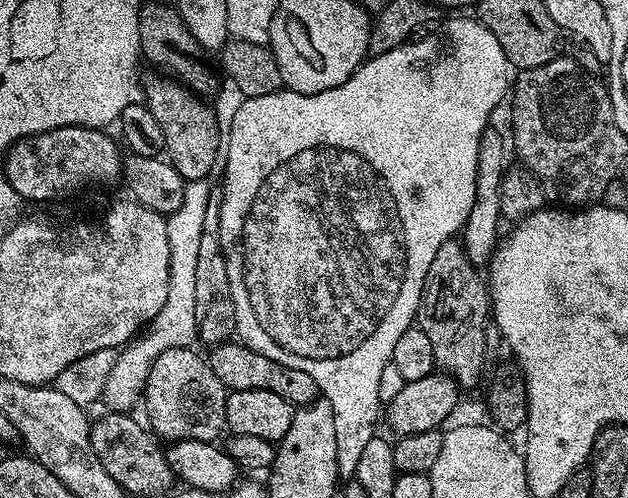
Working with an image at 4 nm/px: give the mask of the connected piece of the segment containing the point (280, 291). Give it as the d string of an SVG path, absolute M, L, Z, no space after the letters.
M469 16L469 18L452 18L437 34L425 33L423 36L417 37L411 42L405 42L404 45L394 48L390 52L382 52L381 54L372 54L367 60L361 62L360 67L342 84L338 84L334 88L330 88L326 92L318 92L317 94L303 94L302 92L294 92L293 90L282 88L278 92L274 92L270 96L254 96L253 98L245 98L244 105L238 109L234 115L234 120L226 130L226 153L222 158L222 170L224 166L224 183L222 189L222 208L220 209L220 243L224 249L226 256L226 276L230 276L230 292L234 296L234 312L236 313L236 334L239 341L245 346L249 346L254 352L262 352L262 356L270 356L270 360L278 360L278 364L286 364L286 368L299 368L301 372L306 372L310 376L314 376L314 384L317 391L326 400L330 400L330 404L334 408L334 440L338 447L338 472L341 479L355 479L356 469L358 468L358 460L362 457L362 452L366 449L366 444L370 444L372 438L377 437L376 421L382 418L382 403L379 398L379 384L382 377L382 370L386 368L388 363L392 361L392 353L394 352L394 344L398 344L402 332L413 329L416 322L416 310L420 307L420 297L423 294L424 281L426 280L427 269L433 263L434 256L437 255L438 248L446 241L455 239L457 235L463 231L464 224L470 216L470 210L474 207L475 202L475 176L478 173L478 150L479 141L485 130L489 129L492 113L496 110L496 105L500 101L505 101L506 95L510 90L510 74L508 78L508 70L510 71L510 63L506 52L502 52L502 44L498 42L494 36L494 32L490 32L490 28L486 28L480 23L479 18Z

